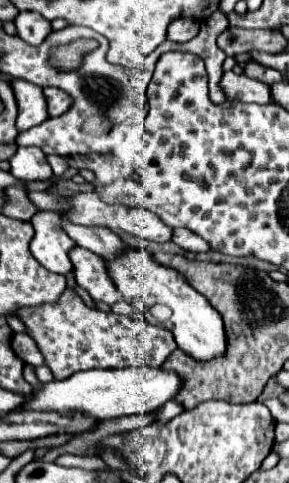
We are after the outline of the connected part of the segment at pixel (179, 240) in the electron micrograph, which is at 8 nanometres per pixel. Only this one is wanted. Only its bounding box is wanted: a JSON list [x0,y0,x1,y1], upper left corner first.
[173,228,211,252]

